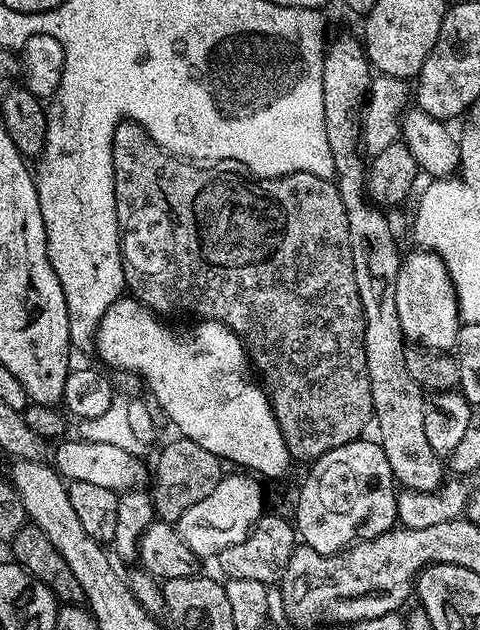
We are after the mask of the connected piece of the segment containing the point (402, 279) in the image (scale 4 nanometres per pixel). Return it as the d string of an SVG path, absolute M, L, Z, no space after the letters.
M421 247L415 253L402 257L402 266L396 275L396 315L400 315L402 334L411 346L431 351L450 351L457 346L460 318L458 316L458 296L454 290L452 279L448 275L448 267L440 259L440 255Z

